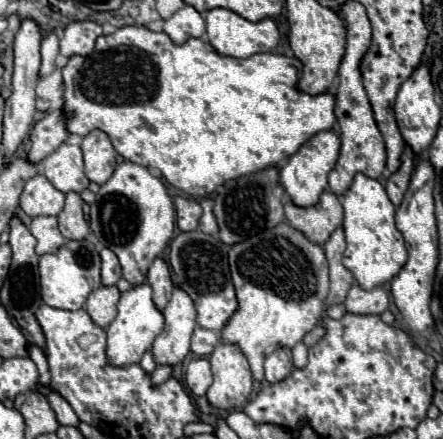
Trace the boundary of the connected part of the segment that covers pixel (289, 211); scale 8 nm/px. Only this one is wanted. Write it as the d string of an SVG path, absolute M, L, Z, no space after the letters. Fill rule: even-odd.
M325 191L317 205L297 207L289 197L285 197L285 217L287 223L305 233L317 245L325 245L329 235L343 223L343 205L335 193Z

